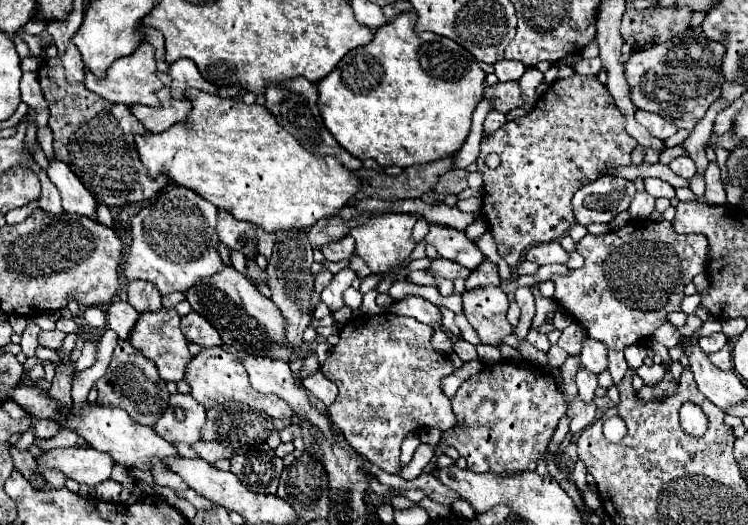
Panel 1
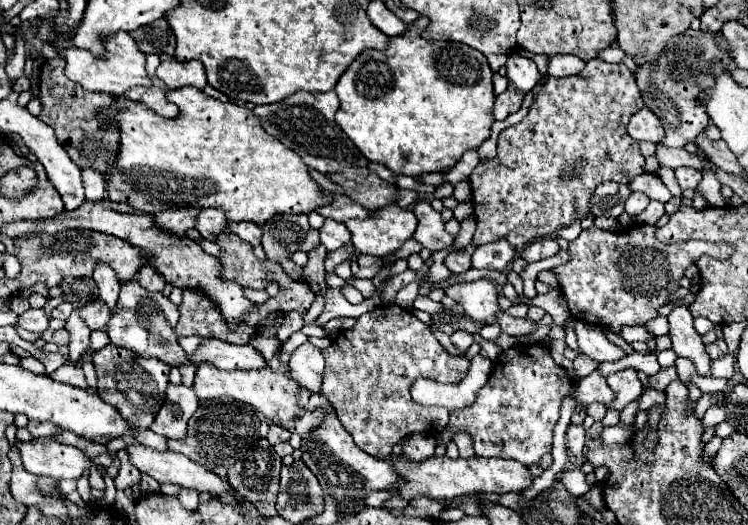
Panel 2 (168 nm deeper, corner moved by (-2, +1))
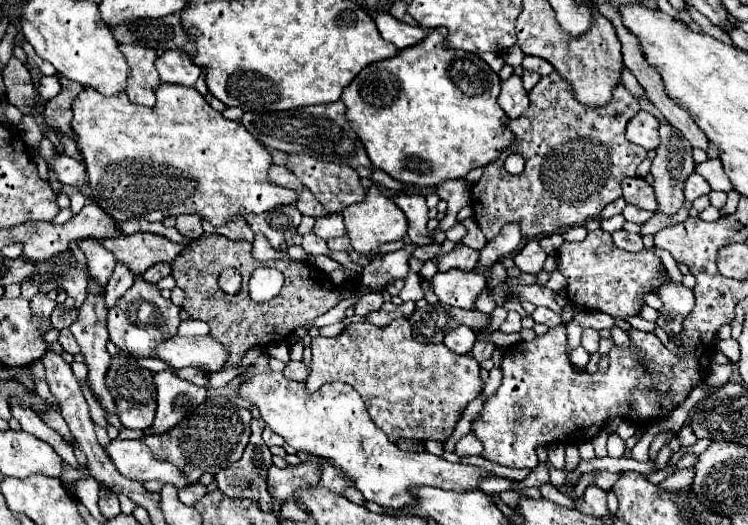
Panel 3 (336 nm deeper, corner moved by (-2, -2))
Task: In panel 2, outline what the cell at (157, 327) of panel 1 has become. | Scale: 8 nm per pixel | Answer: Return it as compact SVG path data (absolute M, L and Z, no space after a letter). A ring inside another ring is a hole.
M130 280L122 284L118 306L122 306L122 310L118 310L118 314L114 314L108 322L108 336L112 344L124 346L142 358L158 358L176 368L190 362L174 332L174 326L178 322L178 308L166 296L150 294L148 290L142 290L136 280Z

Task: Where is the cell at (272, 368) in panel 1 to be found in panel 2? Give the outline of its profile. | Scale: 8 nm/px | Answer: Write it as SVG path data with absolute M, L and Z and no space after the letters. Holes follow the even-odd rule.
M204 338L204 344L194 356L188 356L190 362L214 362L214 366L222 370L264 370L268 362L264 356L252 346L236 346L226 344L214 338Z

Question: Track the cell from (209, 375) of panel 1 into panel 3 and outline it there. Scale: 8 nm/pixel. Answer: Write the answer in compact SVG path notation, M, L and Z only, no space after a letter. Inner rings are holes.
M256 373L254 377L246 379L240 387L240 397L246 399L248 403L256 405L260 409L262 419L266 425L284 437L284 441L294 447L296 451L306 451L308 455L328 459L334 467L338 467L348 479L356 485L356 489L364 495L366 501L374 501L382 505L384 509L402 509L402 505L410 505L410 489L420 487L420 485L430 485L430 487L440 487L440 489L452 489L452 491L466 491L466 489L476 489L478 481L486 475L490 475L484 469L472 467L472 465L462 465L462 463L448 463L442 457L430 455L428 451L424 453L408 453L400 451L394 443L388 441L388 437L372 423L370 415L366 413L366 407L358 393L346 385L346 383L326 383L322 389L316 393L310 393L304 383L300 381L290 381L282 373Z

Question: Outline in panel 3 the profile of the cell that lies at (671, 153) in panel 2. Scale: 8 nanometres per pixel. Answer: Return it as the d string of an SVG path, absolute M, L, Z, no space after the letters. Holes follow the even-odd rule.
M718 159L704 161L704 163L696 165L696 173L700 173L710 183L710 187L714 191L730 191L732 189L732 185L730 185L730 181L722 169L722 163Z

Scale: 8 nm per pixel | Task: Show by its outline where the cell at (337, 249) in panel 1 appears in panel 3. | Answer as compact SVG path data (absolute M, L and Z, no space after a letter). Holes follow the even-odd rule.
M332 213L332 215L324 215L324 217L316 219L314 233L318 237L322 237L324 241L334 239L334 237L342 237L346 233L344 223L342 223L342 215L340 213Z

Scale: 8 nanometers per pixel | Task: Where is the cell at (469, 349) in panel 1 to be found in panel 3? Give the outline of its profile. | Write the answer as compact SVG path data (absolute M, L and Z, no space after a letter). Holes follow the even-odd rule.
M460 325L460 327L454 327L446 333L444 337L444 345L454 351L454 353L470 353L472 351L472 345L476 341L476 333L466 327L466 325Z

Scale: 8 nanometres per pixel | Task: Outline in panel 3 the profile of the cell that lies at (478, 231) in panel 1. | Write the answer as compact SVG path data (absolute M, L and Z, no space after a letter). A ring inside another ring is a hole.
M456 243L456 247L454 247L450 253L446 253L446 255L440 257L438 269L440 269L440 271L450 271L450 269L458 267L458 269L470 271L470 269L476 267L478 255L480 255L480 253L478 253L476 249L470 249L470 247L466 247L464 243Z

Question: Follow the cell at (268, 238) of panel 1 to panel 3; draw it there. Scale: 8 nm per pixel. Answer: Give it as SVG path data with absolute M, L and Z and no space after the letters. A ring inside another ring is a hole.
M230 217L230 221L222 227L214 227L210 225L208 221L202 221L202 229L206 233L218 233L218 235L224 235L224 237L230 237L234 241L238 239L244 239L244 241L252 241L254 239L254 233L252 229L246 225L244 217Z

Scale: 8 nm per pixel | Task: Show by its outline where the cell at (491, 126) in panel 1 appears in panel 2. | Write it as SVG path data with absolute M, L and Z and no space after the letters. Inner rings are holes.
M508 86L508 90L496 98L494 120L504 120L508 114L516 112L522 106L522 100L524 100L524 94L520 94L514 86Z

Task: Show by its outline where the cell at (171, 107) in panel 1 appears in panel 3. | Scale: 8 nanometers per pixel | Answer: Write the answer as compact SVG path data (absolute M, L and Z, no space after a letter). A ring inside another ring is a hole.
M120 45L120 51L130 67L130 77L126 85L126 93L132 103L154 107L154 87L160 83L158 71L154 69L156 51L142 45Z

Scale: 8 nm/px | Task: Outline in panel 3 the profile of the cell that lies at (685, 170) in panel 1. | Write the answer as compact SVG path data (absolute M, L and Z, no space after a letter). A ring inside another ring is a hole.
M692 173L690 179L686 181L684 193L686 193L686 199L692 203L694 199L698 199L698 197L702 197L702 195L708 195L708 193L710 193L710 185L708 185L708 181L706 181L702 175Z

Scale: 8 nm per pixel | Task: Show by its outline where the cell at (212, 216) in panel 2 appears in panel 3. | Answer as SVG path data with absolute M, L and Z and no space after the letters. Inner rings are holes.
M178 215L176 217L176 229L188 239L198 239L202 231L202 219L198 215Z

